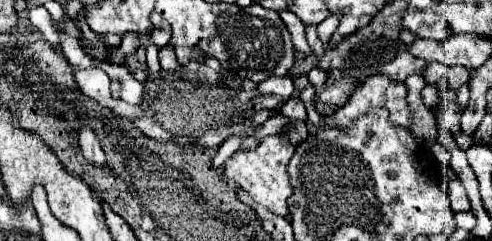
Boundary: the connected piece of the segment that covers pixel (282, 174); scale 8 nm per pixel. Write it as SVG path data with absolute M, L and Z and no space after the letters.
M268 136L262 140L262 144L254 150L248 152L236 152L232 154L230 160L226 160L224 174L232 180L236 180L248 194L250 198L264 206L268 212L276 216L286 216L288 214L288 198L292 194L290 186L290 176L286 172L286 166L294 154L294 146L288 140L280 140L280 136Z

